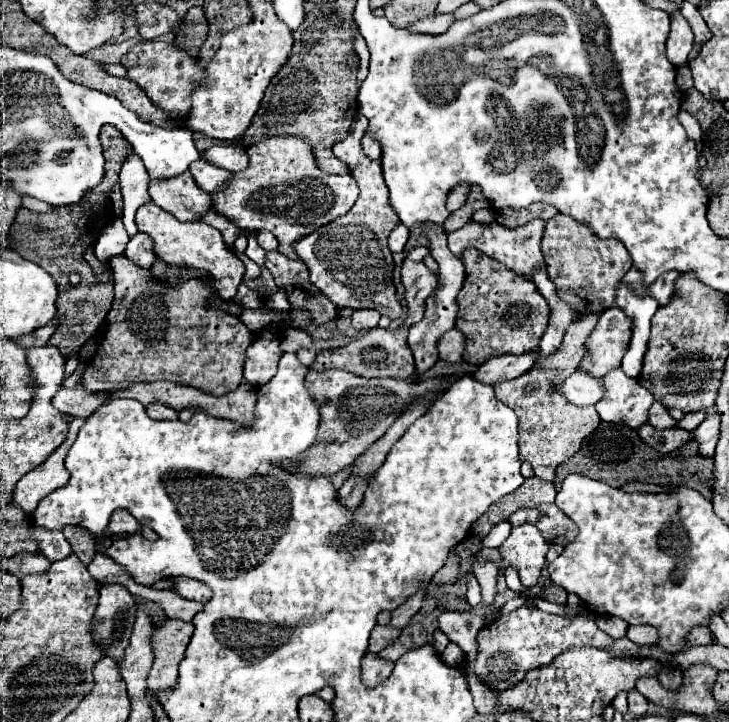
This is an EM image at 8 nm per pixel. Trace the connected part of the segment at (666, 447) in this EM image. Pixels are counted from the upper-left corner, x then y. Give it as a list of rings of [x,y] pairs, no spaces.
[[[650,423],[646,425],[640,425],[638,427],[638,435],[650,445],[654,447],[656,451],[660,453],[672,453],[674,449],[682,447],[686,441],[692,439],[690,431],[684,431],[684,429],[654,429]]]

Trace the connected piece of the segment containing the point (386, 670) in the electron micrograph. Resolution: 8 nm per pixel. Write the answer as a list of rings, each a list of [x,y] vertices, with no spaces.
[[[368,653],[362,659],[362,681],[366,683],[366,687],[376,687],[386,677],[390,677],[392,669],[394,669],[392,661],[386,661],[374,653]]]

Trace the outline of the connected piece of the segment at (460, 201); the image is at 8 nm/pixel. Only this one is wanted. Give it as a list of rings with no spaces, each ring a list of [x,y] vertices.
[[[458,185],[458,187],[452,189],[452,193],[448,195],[448,201],[446,201],[446,209],[448,209],[450,213],[454,213],[456,209],[460,209],[460,207],[464,205],[468,189],[470,189],[470,187],[466,187],[466,185]]]

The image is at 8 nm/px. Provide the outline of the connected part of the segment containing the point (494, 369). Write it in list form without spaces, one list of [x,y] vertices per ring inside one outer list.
[[[526,353],[520,357],[514,357],[514,355],[490,357],[490,361],[484,361],[482,365],[478,365],[476,371],[470,375],[480,383],[494,385],[530,371],[534,365],[534,359],[536,359],[536,353]]]

